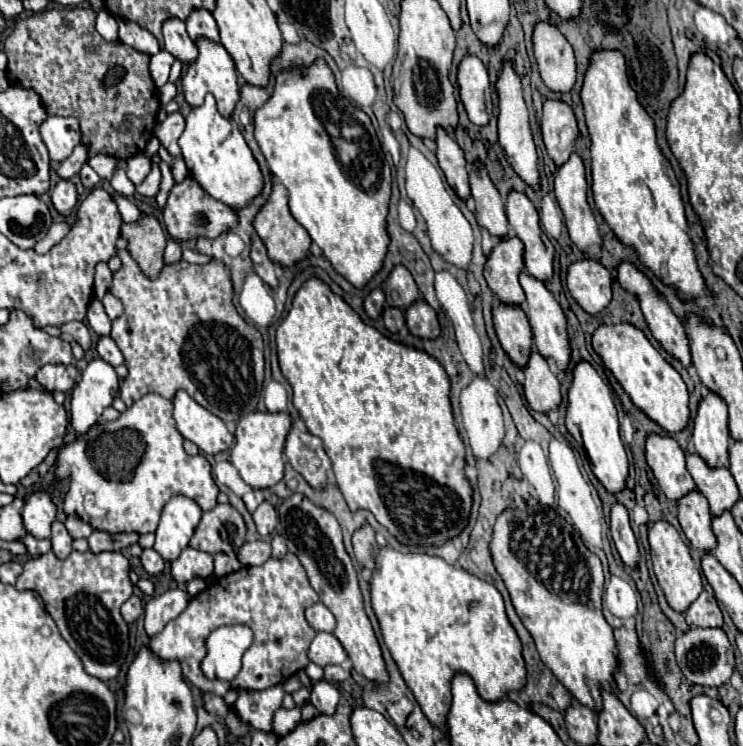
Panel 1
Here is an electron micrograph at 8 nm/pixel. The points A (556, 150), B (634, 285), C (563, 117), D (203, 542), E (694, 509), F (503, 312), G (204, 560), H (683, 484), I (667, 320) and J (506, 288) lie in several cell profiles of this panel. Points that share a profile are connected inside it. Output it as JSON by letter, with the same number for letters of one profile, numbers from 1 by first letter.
{"A":1,"B":2,"C":1,"D":3,"E":4,"F":5,"G":6,"H":7,"I":2,"J":8}

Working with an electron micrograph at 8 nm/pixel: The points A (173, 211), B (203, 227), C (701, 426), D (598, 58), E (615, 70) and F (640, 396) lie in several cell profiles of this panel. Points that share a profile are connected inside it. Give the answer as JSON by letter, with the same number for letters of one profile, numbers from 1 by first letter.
{"A":1,"B":1,"C":2,"D":3,"E":3,"F":4}

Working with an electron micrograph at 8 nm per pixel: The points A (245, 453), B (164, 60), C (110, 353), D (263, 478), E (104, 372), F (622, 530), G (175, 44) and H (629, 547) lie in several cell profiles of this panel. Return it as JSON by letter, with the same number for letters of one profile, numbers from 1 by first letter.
{"A":1,"B":2,"C":3,"D":1,"E":4,"F":5,"G":6,"H":5}

